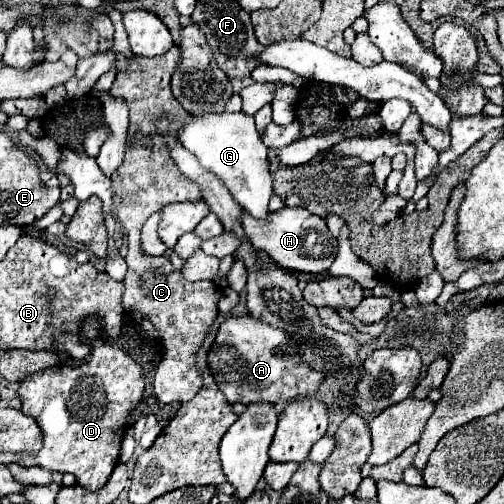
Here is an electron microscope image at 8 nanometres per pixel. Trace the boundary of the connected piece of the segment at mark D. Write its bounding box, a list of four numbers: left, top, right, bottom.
[18,316,144,492]

